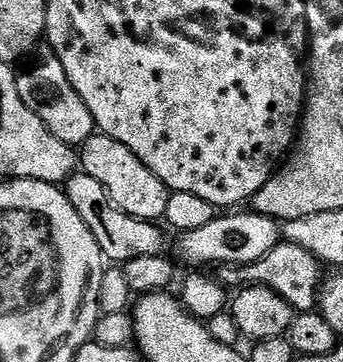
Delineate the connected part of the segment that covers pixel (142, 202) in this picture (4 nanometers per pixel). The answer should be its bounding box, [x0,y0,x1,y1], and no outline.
[80,133,170,223]

